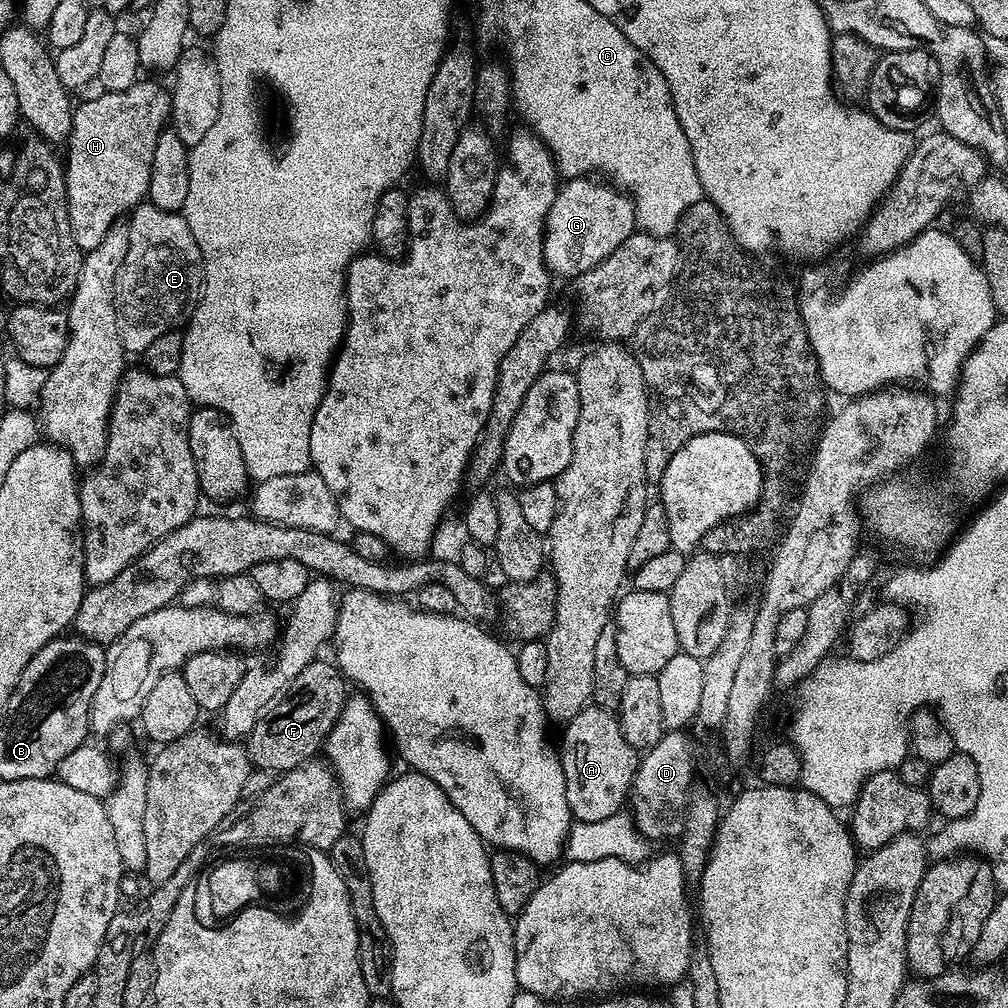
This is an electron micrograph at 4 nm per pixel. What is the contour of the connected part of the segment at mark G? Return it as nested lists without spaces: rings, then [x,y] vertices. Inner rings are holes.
[[[578,176],[565,179],[557,187],[556,197],[550,206],[550,214],[544,223],[544,261],[549,273],[553,277],[581,276],[606,258],[610,258],[610,254],[614,254],[614,250],[618,250],[618,246],[622,246],[622,242],[626,242],[626,238],[630,238],[637,228],[636,208],[632,205],[632,197],[621,189],[600,178]]]

